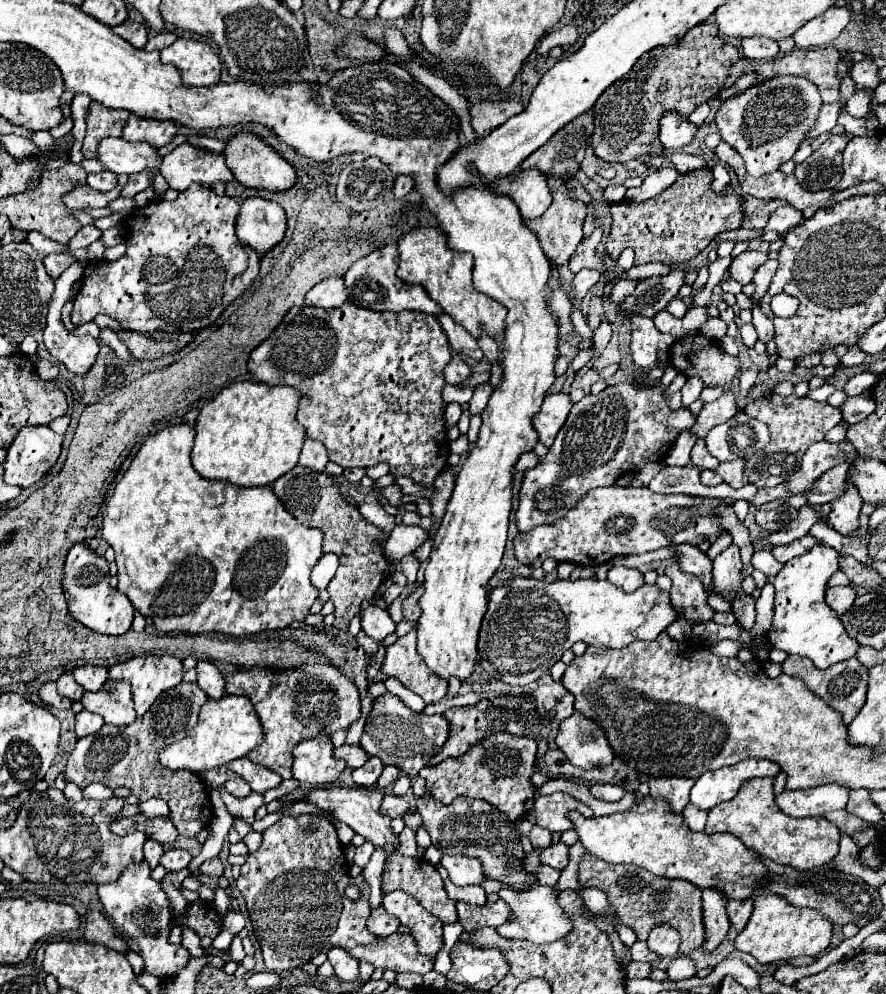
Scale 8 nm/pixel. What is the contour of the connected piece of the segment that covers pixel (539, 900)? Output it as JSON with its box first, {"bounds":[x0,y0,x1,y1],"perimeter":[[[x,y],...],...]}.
{"bounds":[496,885,572,943],"perimeter":[[[532,885],[524,891],[518,891],[518,889],[512,889],[512,887],[502,887],[498,895],[500,895],[502,901],[508,903],[508,907],[514,915],[512,921],[506,921],[500,927],[496,927],[498,935],[512,937],[512,939],[528,939],[528,941],[534,941],[534,943],[550,943],[550,941],[564,937],[564,933],[568,933],[572,929],[572,921],[558,907],[558,903],[556,903],[558,893],[552,887]]]}

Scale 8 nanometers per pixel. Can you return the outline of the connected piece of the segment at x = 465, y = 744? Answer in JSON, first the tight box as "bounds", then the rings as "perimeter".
{"bounds":[432,683,574,765],"perimeter":[[[552,683],[552,685],[540,685],[538,689],[528,693],[530,699],[524,695],[520,697],[496,697],[490,701],[478,701],[476,705],[468,707],[454,707],[444,713],[448,723],[452,725],[452,733],[440,753],[436,753],[436,761],[432,765],[438,765],[446,757],[458,757],[466,753],[470,747],[480,743],[482,739],[494,735],[494,733],[510,733],[516,737],[528,737],[528,739],[544,739],[548,745],[556,741],[556,735],[560,731],[560,725],[564,719],[568,719],[574,713],[572,705],[572,695],[562,687],[562,683]]]}

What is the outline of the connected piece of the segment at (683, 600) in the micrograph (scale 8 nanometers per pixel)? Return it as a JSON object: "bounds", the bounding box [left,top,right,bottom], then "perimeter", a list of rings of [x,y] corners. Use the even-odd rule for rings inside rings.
{"bounds":[666,561,714,621],"perimeter":[[[672,561],[666,567],[666,575],[672,579],[672,591],[670,591],[670,601],[672,607],[688,621],[710,621],[714,617],[714,609],[706,603],[708,593],[704,589],[704,583],[698,581],[698,577],[686,575],[680,571],[676,561]],[[692,609],[692,613],[690,613]]]}

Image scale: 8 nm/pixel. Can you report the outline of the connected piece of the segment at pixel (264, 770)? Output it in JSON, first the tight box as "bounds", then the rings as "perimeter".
{"bounds":[226,757,282,794],"perimeter":[[[248,757],[234,759],[234,761],[226,763],[226,767],[228,767],[230,771],[240,773],[240,775],[250,783],[251,789],[261,794],[277,787],[282,781],[280,775],[272,773],[272,771],[270,771],[268,767],[264,767],[264,765],[252,763]]]}

